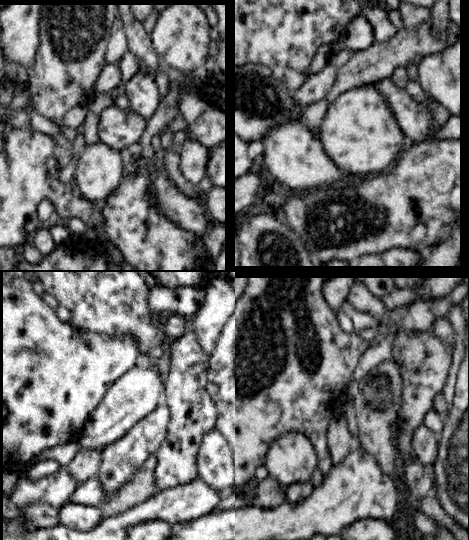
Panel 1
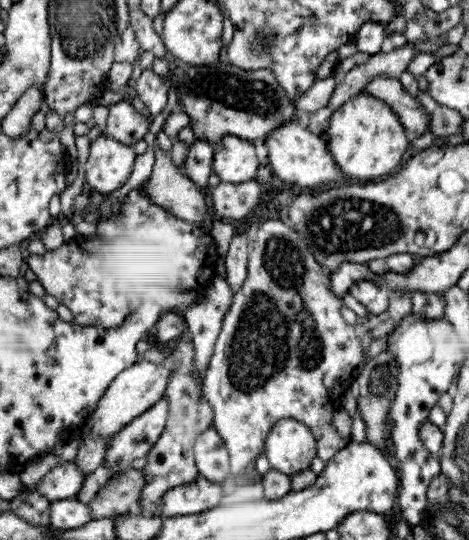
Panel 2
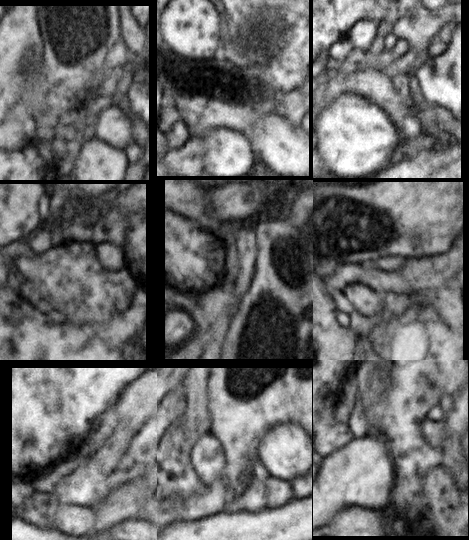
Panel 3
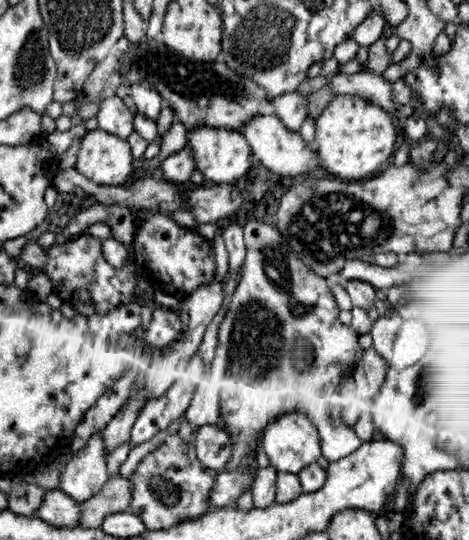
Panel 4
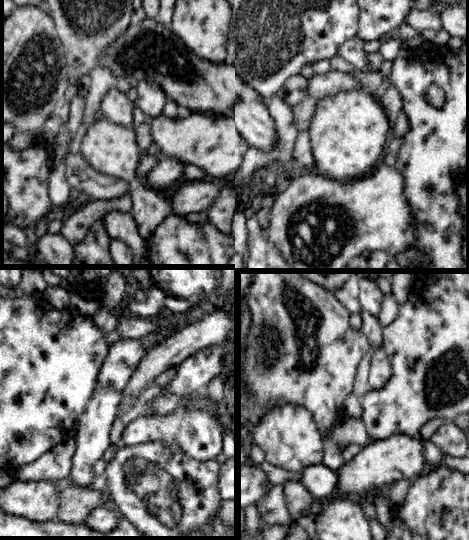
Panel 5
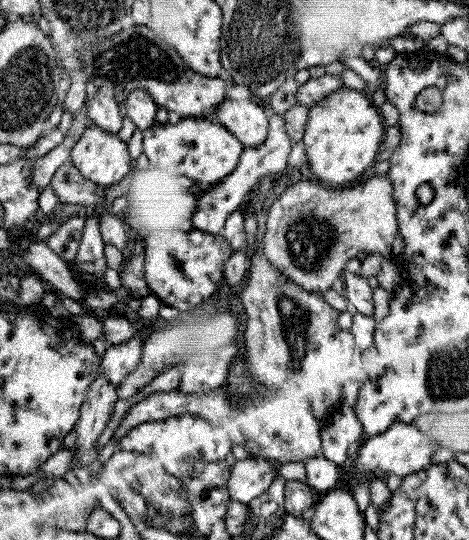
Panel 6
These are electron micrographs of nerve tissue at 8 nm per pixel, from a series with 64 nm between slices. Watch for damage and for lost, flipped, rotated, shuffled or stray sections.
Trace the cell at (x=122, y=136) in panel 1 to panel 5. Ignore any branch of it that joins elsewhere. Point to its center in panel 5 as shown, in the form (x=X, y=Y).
(x=114, y=107)

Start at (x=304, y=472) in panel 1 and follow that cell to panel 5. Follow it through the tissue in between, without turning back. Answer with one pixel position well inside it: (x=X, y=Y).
(x=288, y=434)

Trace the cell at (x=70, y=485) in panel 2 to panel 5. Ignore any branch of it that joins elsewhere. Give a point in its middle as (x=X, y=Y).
(x=94, y=427)

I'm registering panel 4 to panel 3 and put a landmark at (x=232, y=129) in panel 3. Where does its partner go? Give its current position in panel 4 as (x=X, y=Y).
(x=231, y=133)

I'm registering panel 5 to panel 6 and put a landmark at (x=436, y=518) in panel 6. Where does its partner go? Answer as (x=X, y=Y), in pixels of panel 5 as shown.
(x=437, y=523)

